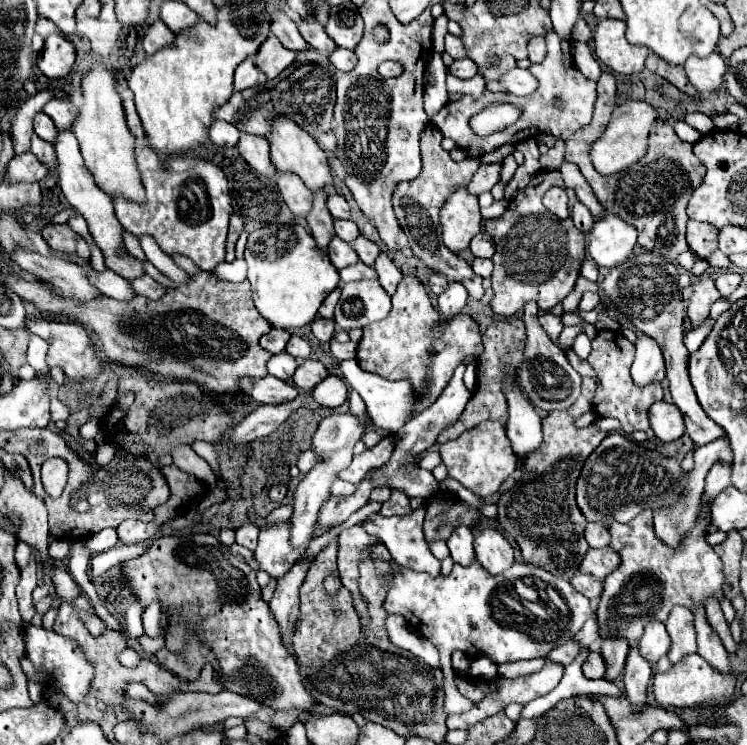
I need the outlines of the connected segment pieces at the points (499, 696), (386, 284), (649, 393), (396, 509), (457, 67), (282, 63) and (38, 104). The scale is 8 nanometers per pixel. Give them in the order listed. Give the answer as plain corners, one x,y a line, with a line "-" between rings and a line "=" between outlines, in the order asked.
547,661
541,671
531,673
531,675
525,675
525,677
517,677
517,679
497,677
497,679
495,679
497,689
491,691
489,695
485,695
485,699
479,701
471,711
461,713
461,715
449,715
449,717
447,717
447,729
469,729
469,727
473,727
475,723
479,723
481,719
487,719
487,717
493,717
493,715
501,713
509,703
527,705
529,701
533,701
533,699
537,699
537,697
541,697
541,695
547,695
547,693
559,683
561,677
563,677
563,667
561,667
559,663
553,663
553,661
=
381,253
373,265
373,269
377,271
377,279
381,283
381,287
393,295
395,289
397,289
397,283
401,281
401,271
397,269
397,265
393,263
393,259
387,255
387,253
=
601,331
601,365
597,367
597,373
601,373
597,375
601,379
601,389
595,391
593,411
599,417
619,419
625,433
647,431
649,429
649,419
647,419
649,405
653,405
655,401
661,401
663,397
661,383
651,383
649,387
637,387
631,381
631,375
629,375
631,361
633,361
633,345
619,331
=
391,487
391,497
389,497
389,501
385,501
385,503
381,505
379,515
383,515
383,517
393,517
393,515
409,515
411,511
413,511
413,509
411,509
411,505
409,505
409,497
407,497
403,491
=
461,59
461,61
453,61
453,65
449,67
449,73
459,77
459,79
471,79
473,75
477,75
477,65
471,59
=
269,37
267,41
263,41
255,55
257,69
261,69
267,75
267,79
275,79
293,61
295,61
295,51
281,47
281,43
277,43
275,37
=
39,91
35,97
29,97
15,109
13,117
12,138
14,152
19,155
29,149
33,135
33,117
43,111
43,105
51,101
55,95
51,91

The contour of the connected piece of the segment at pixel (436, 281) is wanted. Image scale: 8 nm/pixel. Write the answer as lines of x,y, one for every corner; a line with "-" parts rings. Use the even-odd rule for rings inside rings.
435,273
435,275
431,275
431,281
429,281
429,287
431,287
431,291
435,293
435,295
441,295
445,289
447,289
447,285
449,285
449,281
443,277
443,275
439,275
439,273

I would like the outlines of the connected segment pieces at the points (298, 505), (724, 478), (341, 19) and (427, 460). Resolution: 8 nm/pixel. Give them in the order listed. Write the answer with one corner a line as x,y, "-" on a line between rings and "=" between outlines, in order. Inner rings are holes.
331,413
327,417
323,417
317,425
317,431
313,435
313,451
317,455
317,465
301,479
301,483
297,485
291,505
293,505
293,515
289,519
291,523
291,545
297,547
305,547
311,541
311,533
313,533
313,525
317,523
319,511
321,507
329,501
331,497
331,485
333,481
339,477
341,471
345,471
351,465
353,459
353,447
357,441
361,441
365,433
365,427
359,423
359,419
351,413
=
715,463
705,479
705,495
713,497
731,485
731,463
=
341,3
331,9
329,23
325,27
327,35
343,49
355,49
363,35
363,19
353,3
=
429,449
429,451
423,451
423,453
421,453
421,467
423,467
423,469
433,471
439,463
441,463
441,457
439,457
437,449

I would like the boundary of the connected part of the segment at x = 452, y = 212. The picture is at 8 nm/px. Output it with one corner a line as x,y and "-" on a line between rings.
465,187
457,189
441,209
441,227
445,247
459,255
469,247
469,241
483,229
477,197
469,195

